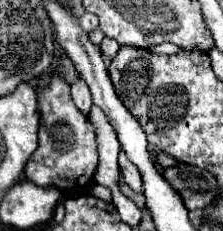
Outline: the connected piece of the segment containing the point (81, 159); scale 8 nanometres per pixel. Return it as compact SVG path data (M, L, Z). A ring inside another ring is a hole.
M55 74L45 88L37 90L37 102L41 110L39 148L25 166L25 178L39 186L53 186L57 178L67 178L71 180L71 184L85 188L91 182L99 160L95 128L89 116L75 106L75 102L71 100L69 84L59 74ZM47 160L53 160L53 166L49 166Z

